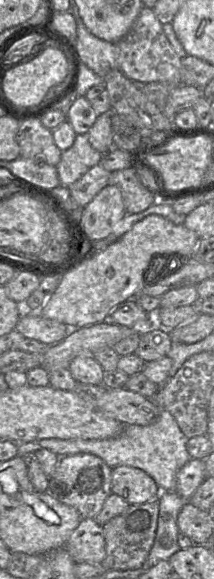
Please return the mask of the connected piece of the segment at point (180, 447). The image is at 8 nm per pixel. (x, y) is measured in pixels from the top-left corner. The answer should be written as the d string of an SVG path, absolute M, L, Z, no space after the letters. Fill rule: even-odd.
M160 408L157 420L145 426L125 425L119 435L107 439L83 440L57 438L42 439L37 443L17 444L18 456L33 457L38 448L45 448L59 457L78 453L89 453L100 457L110 468L130 466L141 469L153 478L162 492L176 489L178 471L191 459L187 448L188 438L180 430L174 417Z

